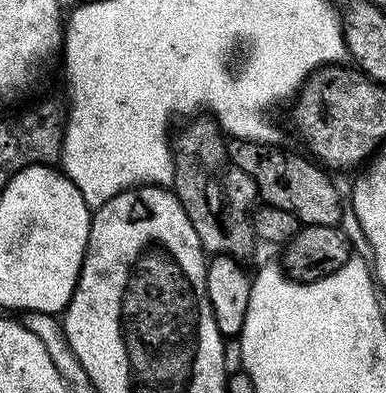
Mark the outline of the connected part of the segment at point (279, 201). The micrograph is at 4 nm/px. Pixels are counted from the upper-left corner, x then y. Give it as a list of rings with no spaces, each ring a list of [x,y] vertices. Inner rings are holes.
[[[240,141],[231,148],[230,162],[238,165],[238,169],[245,171],[256,182],[259,198],[267,206],[282,209],[309,227],[337,226],[344,211],[346,215],[346,207],[340,204],[339,189],[328,180],[329,172],[317,166],[311,158],[303,159],[292,151],[279,151],[278,148],[267,143]]]

